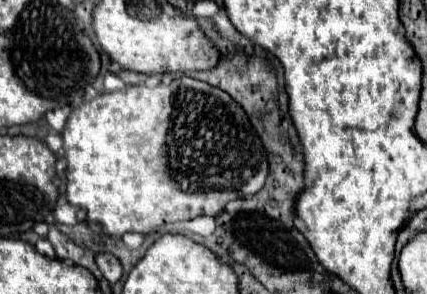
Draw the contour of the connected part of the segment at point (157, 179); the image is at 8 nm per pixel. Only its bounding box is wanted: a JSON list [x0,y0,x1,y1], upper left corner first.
[61,77,267,237]

